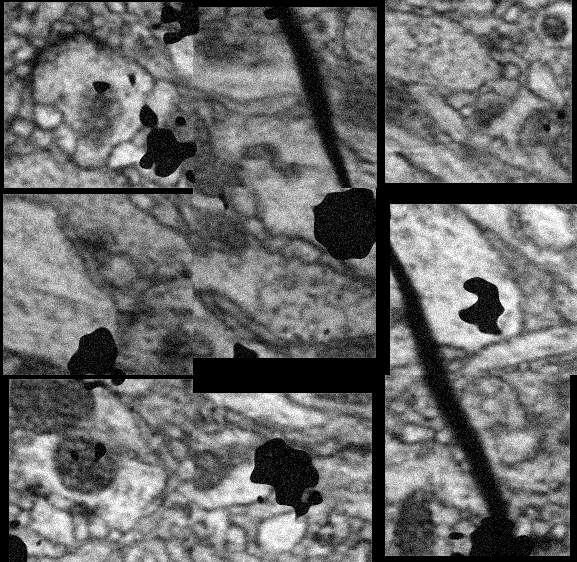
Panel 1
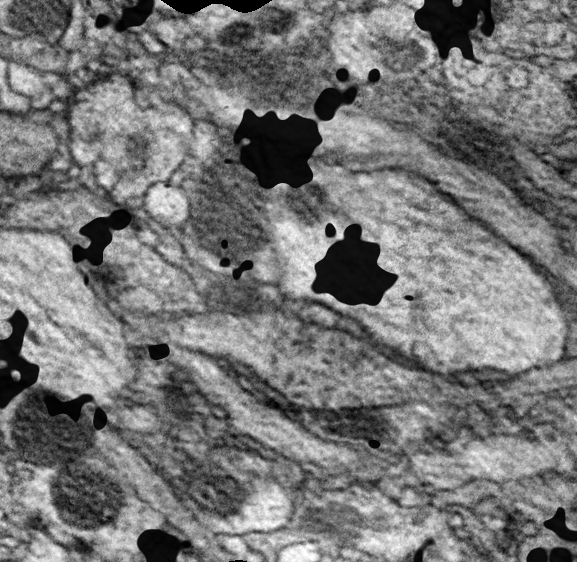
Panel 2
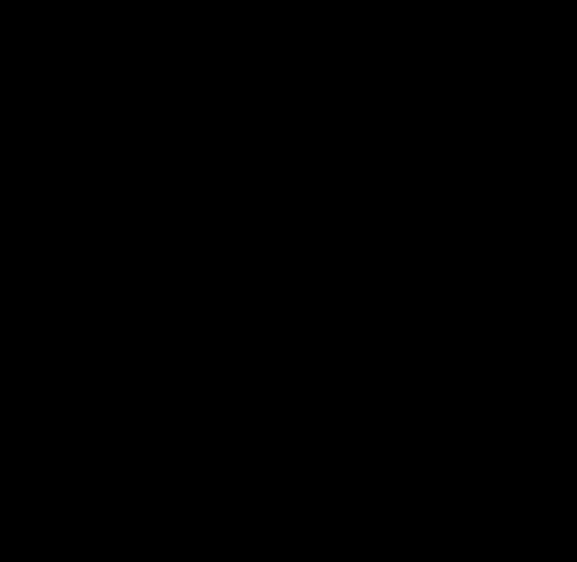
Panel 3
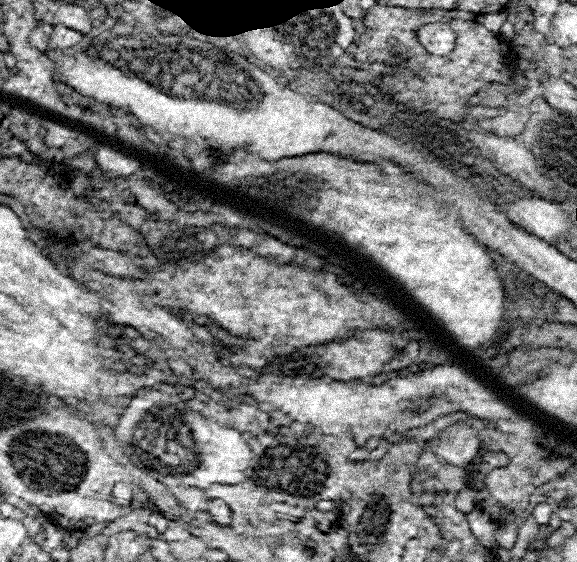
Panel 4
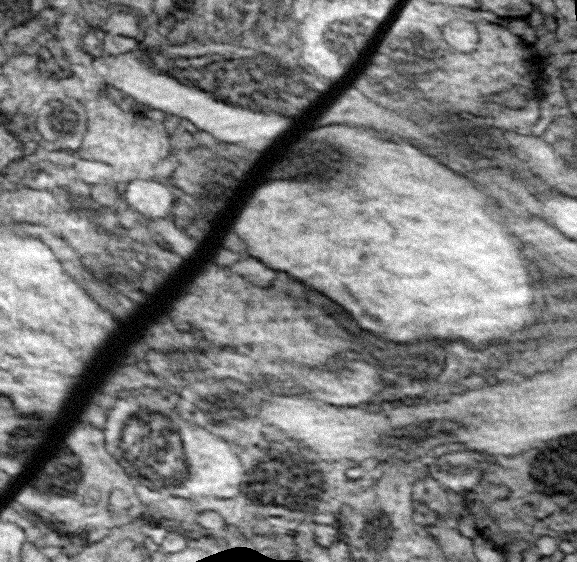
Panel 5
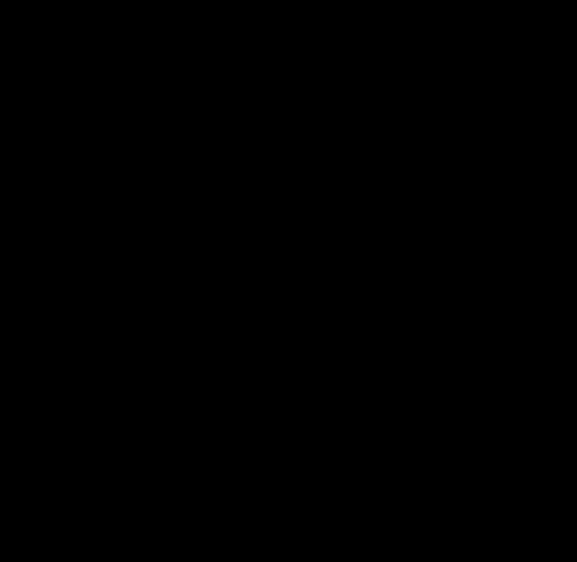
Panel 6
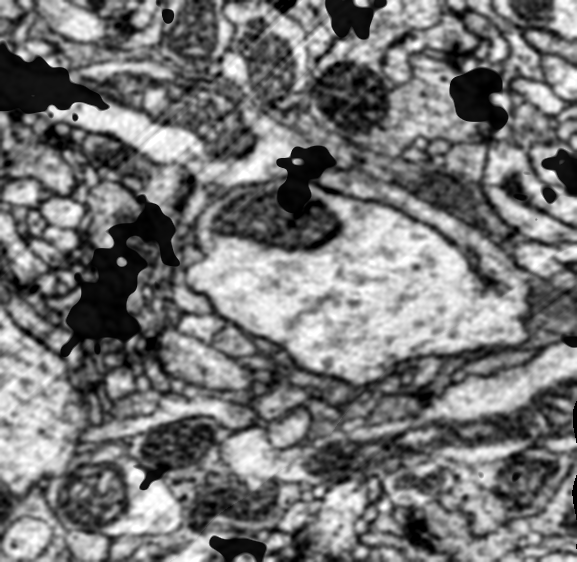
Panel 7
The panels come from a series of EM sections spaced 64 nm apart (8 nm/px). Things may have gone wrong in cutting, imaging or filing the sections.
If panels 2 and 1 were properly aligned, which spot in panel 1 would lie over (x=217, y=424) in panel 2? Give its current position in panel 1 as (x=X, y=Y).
(x=195, y=398)

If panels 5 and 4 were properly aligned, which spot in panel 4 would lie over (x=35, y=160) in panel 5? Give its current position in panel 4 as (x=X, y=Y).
(x=9, y=124)

